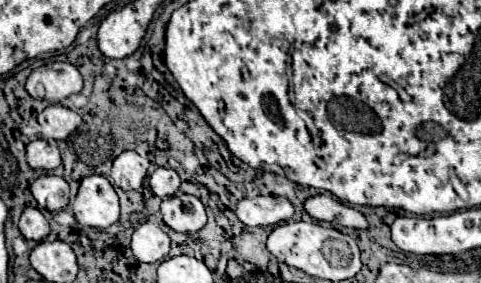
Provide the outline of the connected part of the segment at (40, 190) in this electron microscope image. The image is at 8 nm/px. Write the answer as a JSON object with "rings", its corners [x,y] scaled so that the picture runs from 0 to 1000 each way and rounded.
{"rings":[[[110,615],[81,622],[64,650],[64,678],[81,735],[102,749],[131,742],[143,721],[143,650],[127,622],[110,622]]]}

